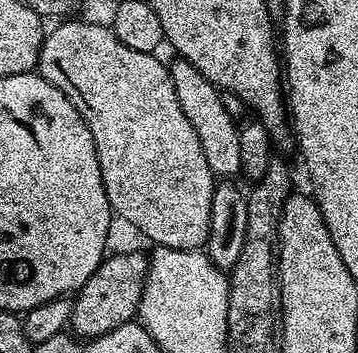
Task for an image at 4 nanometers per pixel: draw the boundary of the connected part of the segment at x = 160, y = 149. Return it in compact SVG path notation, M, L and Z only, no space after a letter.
M75 20L56 24L59 26L44 36L37 72L67 96L69 103L77 107L81 119L85 119L93 135L112 214L140 229L152 241L152 246L202 250L209 235L209 211L217 178L205 159L205 151L201 151L193 123L185 119L185 111L181 111L181 103L177 103L170 68L162 65L155 53L125 47L106 24L86 25Z

